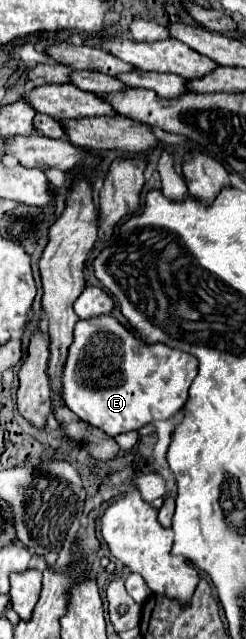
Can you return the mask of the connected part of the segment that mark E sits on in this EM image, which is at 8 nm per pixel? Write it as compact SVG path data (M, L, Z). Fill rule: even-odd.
M102 314L102 316L94 316L94 318L86 318L86 320L78 320L76 326L74 326L74 342L72 346L68 348L68 358L64 362L64 370L62 370L62 392L60 392L60 398L64 402L66 408L70 408L72 412L76 412L76 416L100 430L104 430L108 436L118 436L122 432L130 432L130 430L138 430L142 428L144 424L152 422L152 420L168 420L170 416L174 416L182 406L184 402L188 400L188 388L192 384L192 380L196 378L198 374L198 360L192 356L192 354L186 354L186 352L180 352L180 350L174 350L166 344L144 344L140 338L136 338L134 334L130 334L112 314Z

